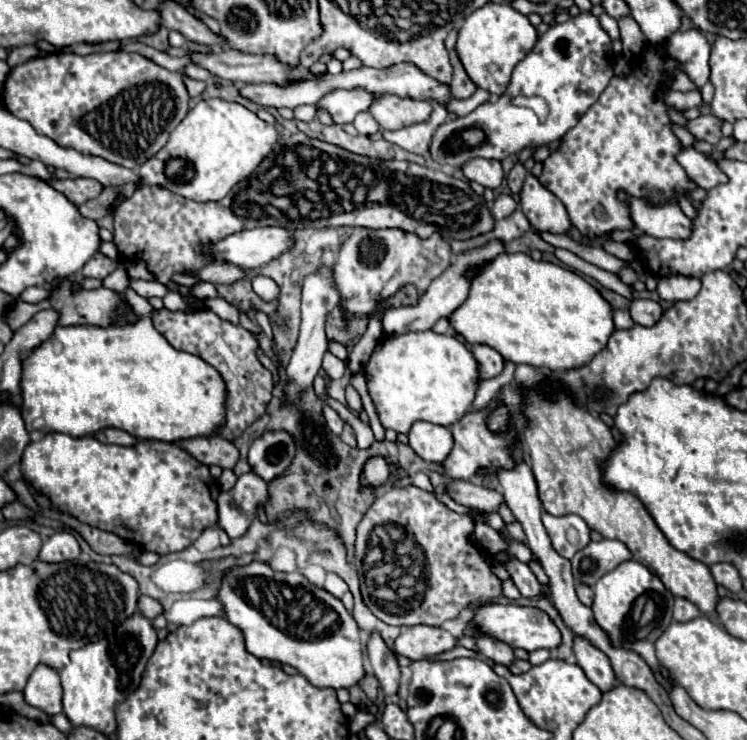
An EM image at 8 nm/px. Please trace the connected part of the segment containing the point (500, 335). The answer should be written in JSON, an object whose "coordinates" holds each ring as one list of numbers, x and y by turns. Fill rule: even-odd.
{"coordinates":[[502,252,494,260,488,260,476,268,468,268,464,276,470,280,470,292,466,302,448,316,450,328,468,344,486,344,498,350,504,360,510,360,514,364,528,364,534,368,550,370,578,368,582,364,588,364,592,356,606,346,610,332,614,332,610,304,578,274,552,262,536,262,528,254,520,252]]}

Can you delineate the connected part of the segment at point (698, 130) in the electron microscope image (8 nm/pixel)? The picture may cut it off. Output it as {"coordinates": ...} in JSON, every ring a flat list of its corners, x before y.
{"coordinates":[[702,114,696,120,688,120,688,130,698,140,704,140,704,142,710,142,710,144,718,144,720,138,722,138,722,124,724,124,724,120,716,118,714,114]]}

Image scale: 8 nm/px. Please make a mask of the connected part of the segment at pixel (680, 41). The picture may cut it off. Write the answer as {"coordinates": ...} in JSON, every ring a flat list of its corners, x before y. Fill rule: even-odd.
{"coordinates":[[690,28,686,32,676,32,668,40,670,56,678,58,682,70,694,80,698,88,702,88,710,78,710,52,712,44,698,28]]}

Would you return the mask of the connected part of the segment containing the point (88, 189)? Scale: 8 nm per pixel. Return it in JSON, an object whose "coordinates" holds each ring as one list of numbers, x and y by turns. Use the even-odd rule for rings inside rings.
{"coordinates":[[52,178,52,180,48,180,48,184,54,190,62,192,76,206,84,204,90,198,96,198,102,192,102,184,98,184,96,180,90,180,90,178,68,178,68,180]]}

